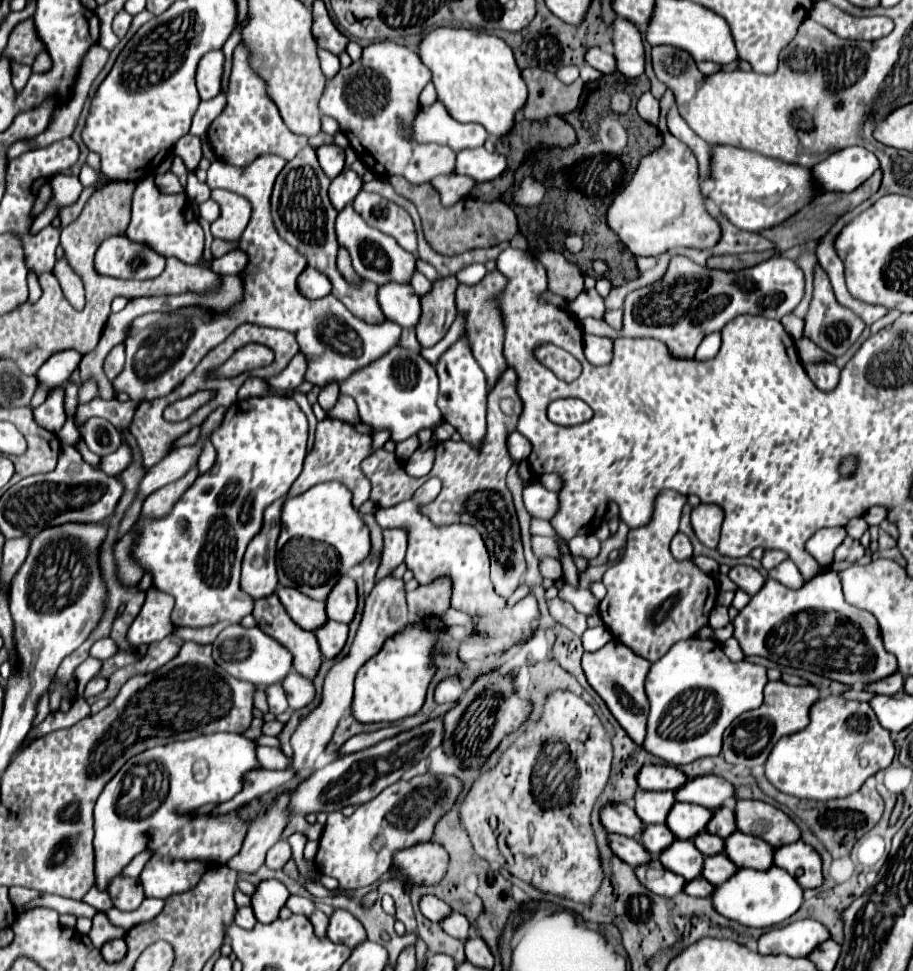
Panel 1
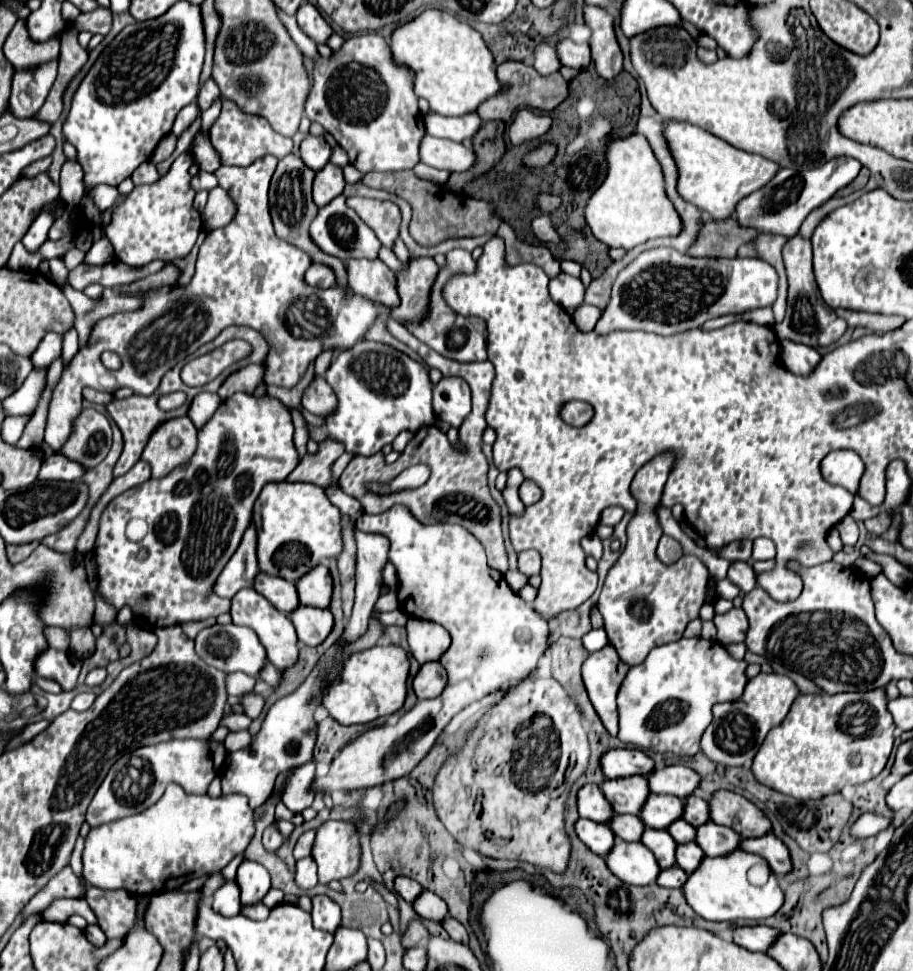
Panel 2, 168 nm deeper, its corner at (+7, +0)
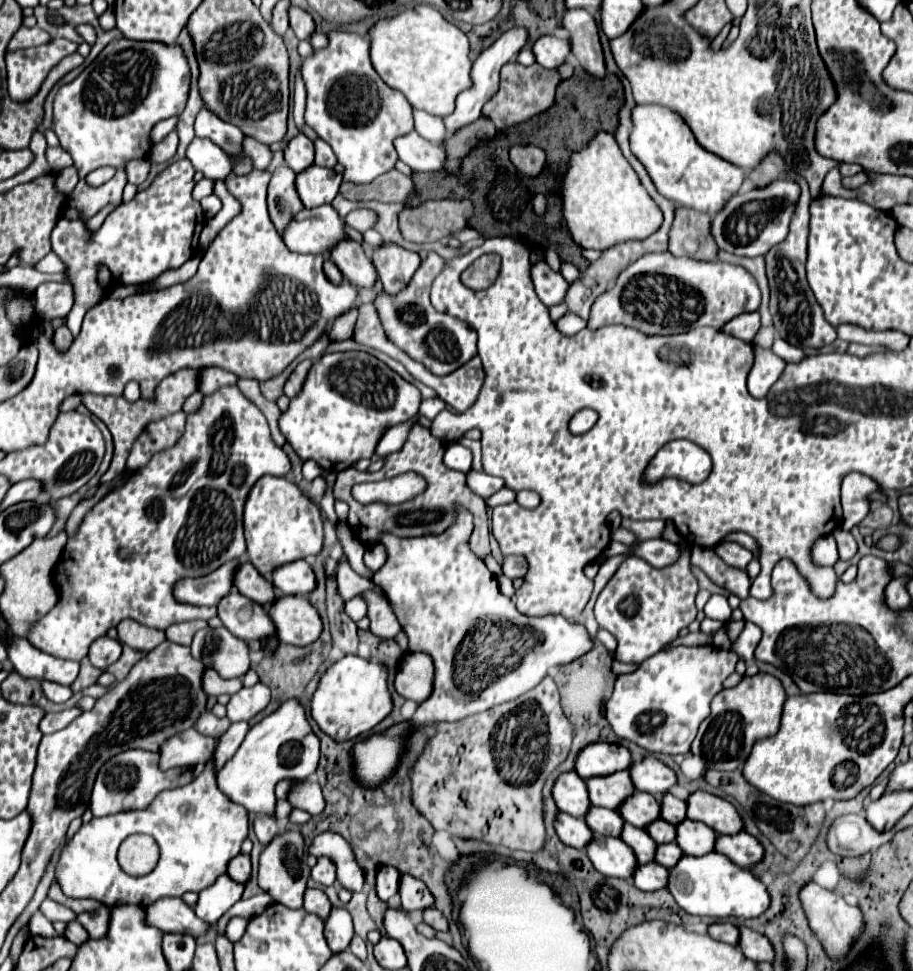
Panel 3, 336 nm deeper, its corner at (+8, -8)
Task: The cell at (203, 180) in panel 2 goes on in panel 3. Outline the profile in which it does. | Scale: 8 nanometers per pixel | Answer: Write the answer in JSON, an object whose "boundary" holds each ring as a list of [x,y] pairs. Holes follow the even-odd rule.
{"boundary":[[[208,195],[208,197],[204,197],[202,201],[200,201],[200,205],[202,205],[202,209],[206,211],[206,215],[208,217],[214,217],[220,209],[222,209],[222,201],[220,201],[220,197],[218,195]]]}

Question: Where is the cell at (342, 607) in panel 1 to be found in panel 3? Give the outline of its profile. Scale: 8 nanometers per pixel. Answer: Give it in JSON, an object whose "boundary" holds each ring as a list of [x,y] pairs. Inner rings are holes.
{"boundary":[[[300,559],[278,567],[274,571],[272,583],[278,595],[304,595],[308,597],[316,589],[316,575],[308,561]]]}

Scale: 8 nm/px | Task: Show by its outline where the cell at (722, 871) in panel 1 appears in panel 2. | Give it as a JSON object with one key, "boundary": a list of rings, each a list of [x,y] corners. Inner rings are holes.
{"boundary":[[[683,843],[683,845],[677,845],[675,861],[685,873],[689,873],[693,871],[693,867],[697,867],[697,863],[701,863],[703,855],[705,853],[701,851],[701,847],[697,847],[697,843]]]}

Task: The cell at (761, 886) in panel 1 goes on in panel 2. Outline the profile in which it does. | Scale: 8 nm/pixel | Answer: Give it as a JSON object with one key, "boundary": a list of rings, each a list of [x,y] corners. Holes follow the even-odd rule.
{"boundary":[[[735,849],[729,855],[721,857],[703,857],[699,867],[689,873],[689,879],[683,885],[683,895],[697,915],[707,921],[737,921],[737,919],[765,919],[777,913],[783,903],[783,891],[777,885],[777,879],[769,875],[769,881],[761,887],[747,881],[747,871],[751,865],[761,863],[763,859]]]}

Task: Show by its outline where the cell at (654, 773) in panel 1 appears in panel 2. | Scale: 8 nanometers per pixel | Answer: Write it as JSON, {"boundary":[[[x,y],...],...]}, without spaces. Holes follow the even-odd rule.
{"boundary":[[[607,749],[601,759],[601,771],[607,779],[619,779],[621,775],[649,775],[655,763],[641,749]]]}

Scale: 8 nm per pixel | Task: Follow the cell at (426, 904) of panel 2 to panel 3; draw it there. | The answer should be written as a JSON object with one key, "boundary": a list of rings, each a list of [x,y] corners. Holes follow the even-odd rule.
{"boundary":[[[402,875],[400,879],[400,897],[404,911],[422,911],[424,907],[434,907],[434,897],[428,887],[410,875]]]}

